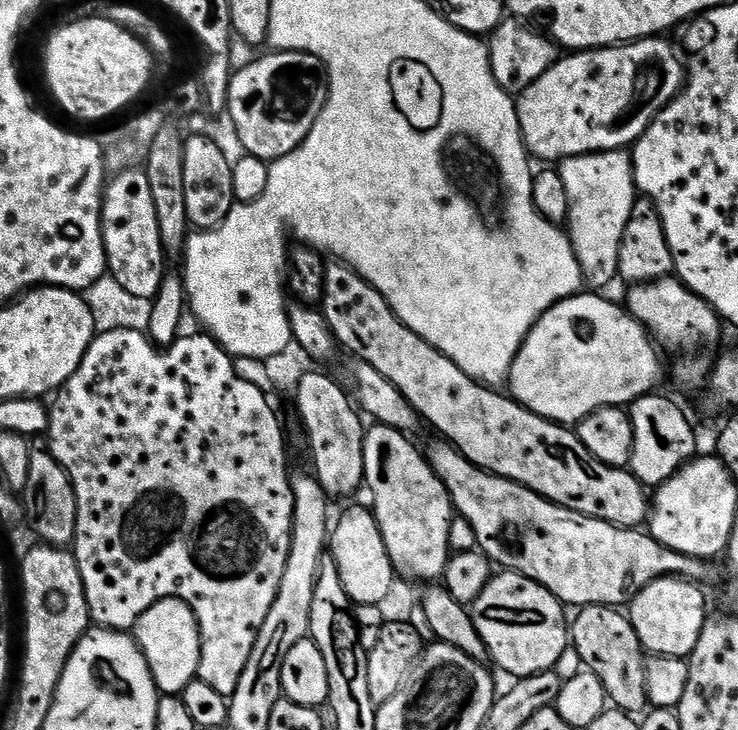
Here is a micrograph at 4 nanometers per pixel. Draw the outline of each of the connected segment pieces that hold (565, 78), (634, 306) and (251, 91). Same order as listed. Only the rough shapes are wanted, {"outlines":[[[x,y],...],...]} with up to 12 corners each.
{"outlines":[[[664,38],[557,59],[515,97],[540,162],[635,145],[686,68]],[[675,275],[634,284],[629,314],[665,353],[670,376],[703,389],[720,315]],[[276,50],[233,71],[247,155],[302,146],[328,97],[318,58]]]}

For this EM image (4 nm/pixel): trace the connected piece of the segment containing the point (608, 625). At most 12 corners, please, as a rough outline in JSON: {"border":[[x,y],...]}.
{"border":[[619,607],[575,613],[570,644],[611,707],[649,707],[646,653]]}

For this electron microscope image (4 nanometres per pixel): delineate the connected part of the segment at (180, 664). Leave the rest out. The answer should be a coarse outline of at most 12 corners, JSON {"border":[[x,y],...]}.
{"border":[[173,596],[134,635],[163,695],[197,679],[200,627]]}

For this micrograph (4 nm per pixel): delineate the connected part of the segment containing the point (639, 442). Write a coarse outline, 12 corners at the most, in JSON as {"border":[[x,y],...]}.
{"border":[[672,400],[630,405],[630,471],[659,486],[697,455],[696,432]]}

